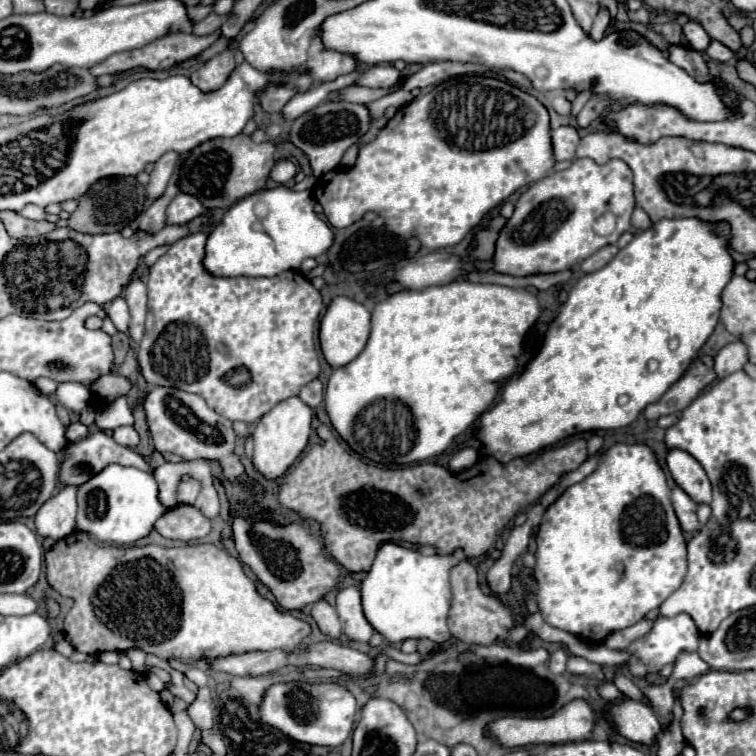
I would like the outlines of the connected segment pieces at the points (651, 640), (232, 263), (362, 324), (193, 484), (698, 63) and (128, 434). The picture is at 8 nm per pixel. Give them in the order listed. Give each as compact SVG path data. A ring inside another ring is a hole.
M676 615L674 619L656 617L654 629L634 641L626 651L638 653L648 671L660 671L664 665L674 663L680 651L696 651L698 649L698 629L688 615Z
M274 187L240 199L224 213L208 233L202 265L214 277L274 277L288 269L298 271L304 259L322 255L332 239L330 225L314 213L310 191Z
M334 297L320 321L320 349L332 369L354 361L364 349L370 333L370 309L348 297Z
M196 479L182 481L182 483L178 485L178 503L194 505L198 493L200 493L200 481L196 481Z
M672 43L672 45L668 45L668 59L674 65L682 67L686 73L690 73L700 83L714 81L712 75L710 75L710 71L708 71L708 65L706 65L704 57L698 51L694 51L694 49L688 49L684 45Z
M116 427L114 433L112 433L114 441L120 443L120 445L126 445L126 447L136 447L138 445L138 433L134 431L134 427Z

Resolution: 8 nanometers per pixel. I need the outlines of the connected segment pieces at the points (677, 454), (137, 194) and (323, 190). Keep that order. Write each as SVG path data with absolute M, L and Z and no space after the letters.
M668 449L666 465L672 479L696 501L696 503L710 503L712 489L706 471L702 465L682 449Z
M108 177L94 183L88 193L78 201L78 209L70 215L68 225L82 233L114 233L122 231L146 205L146 189L136 177Z
M462 75L404 105L374 141L358 149L354 167L334 169L316 183L314 197L322 205L328 223L336 229L360 221L368 211L378 211L394 233L402 237L416 233L422 247L440 249L456 245L490 209L526 183L542 179L554 163L548 111L536 97L508 81Z

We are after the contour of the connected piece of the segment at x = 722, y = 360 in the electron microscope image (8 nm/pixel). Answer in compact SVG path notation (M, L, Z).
M736 339L734 343L722 347L714 359L714 369L718 373L718 377L726 377L734 371L744 369L744 365L748 363L748 349L744 345L742 339Z

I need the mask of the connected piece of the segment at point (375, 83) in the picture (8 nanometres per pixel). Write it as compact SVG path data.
M374 65L368 67L358 81L364 87L392 87L402 81L402 73L394 65Z

